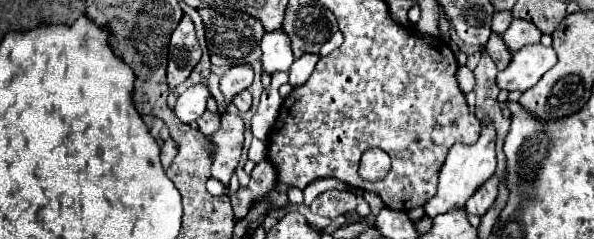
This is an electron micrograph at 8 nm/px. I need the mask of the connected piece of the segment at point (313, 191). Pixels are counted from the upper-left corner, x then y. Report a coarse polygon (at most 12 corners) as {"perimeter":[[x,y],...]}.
{"perimeter":[[334,177],[316,179],[303,190],[310,205],[320,193],[330,189],[344,191],[348,185]]}

